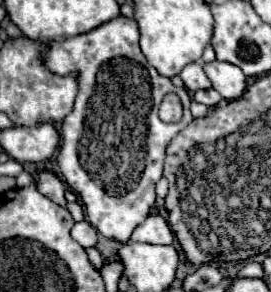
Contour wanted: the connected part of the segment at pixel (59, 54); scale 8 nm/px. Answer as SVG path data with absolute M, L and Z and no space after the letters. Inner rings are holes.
M115 17L89 33L53 41L43 57L53 73L79 73L75 109L63 121L63 141L57 155L59 169L67 185L81 195L89 223L101 235L127 243L133 229L145 221L155 203L155 183L163 175L167 145L193 121L189 111L191 97L187 89L175 87L171 79L161 77L147 63L139 49L135 19ZM167 93L181 97L185 115L179 123L163 123L157 115Z

